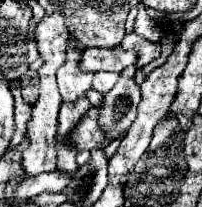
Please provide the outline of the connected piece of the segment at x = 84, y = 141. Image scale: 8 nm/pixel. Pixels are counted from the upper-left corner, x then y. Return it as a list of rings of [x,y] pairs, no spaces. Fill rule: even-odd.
[[[90,107],[86,117],[78,123],[78,129],[74,129],[74,133],[70,135],[70,141],[76,145],[78,151],[82,149],[90,151],[94,147],[104,145],[104,135],[100,125],[96,123],[96,115],[98,115],[98,107]]]

